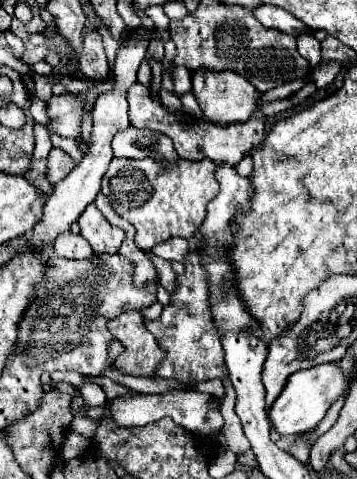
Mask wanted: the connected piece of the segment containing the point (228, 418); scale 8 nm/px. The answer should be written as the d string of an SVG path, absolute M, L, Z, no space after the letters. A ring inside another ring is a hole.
M222 378L222 384L226 388L226 396L222 400L222 416L224 416L224 426L220 430L220 434L224 434L226 442L228 442L228 448L240 456L248 450L248 438L244 436L242 432L242 426L240 426L240 418L236 416L234 412L234 402L236 402L236 392L234 392L234 386L230 382L230 378Z

